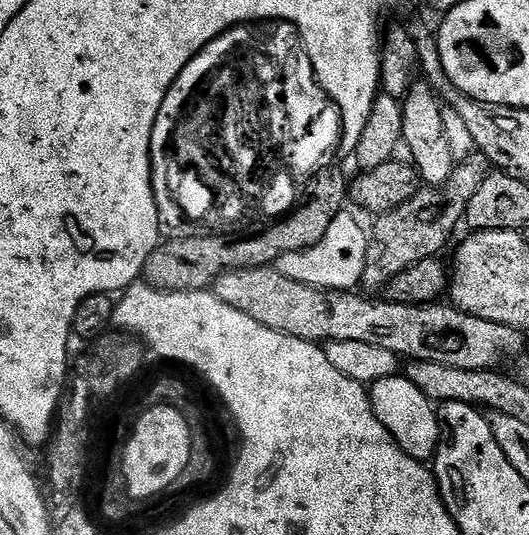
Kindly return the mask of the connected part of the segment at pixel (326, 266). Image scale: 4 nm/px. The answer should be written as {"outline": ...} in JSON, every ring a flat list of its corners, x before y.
{"outline":[[351,211,338,213,325,231,325,239,305,251,281,255,273,268,297,283,311,285,324,291,355,291,360,288,365,271,369,236,357,227]]}

